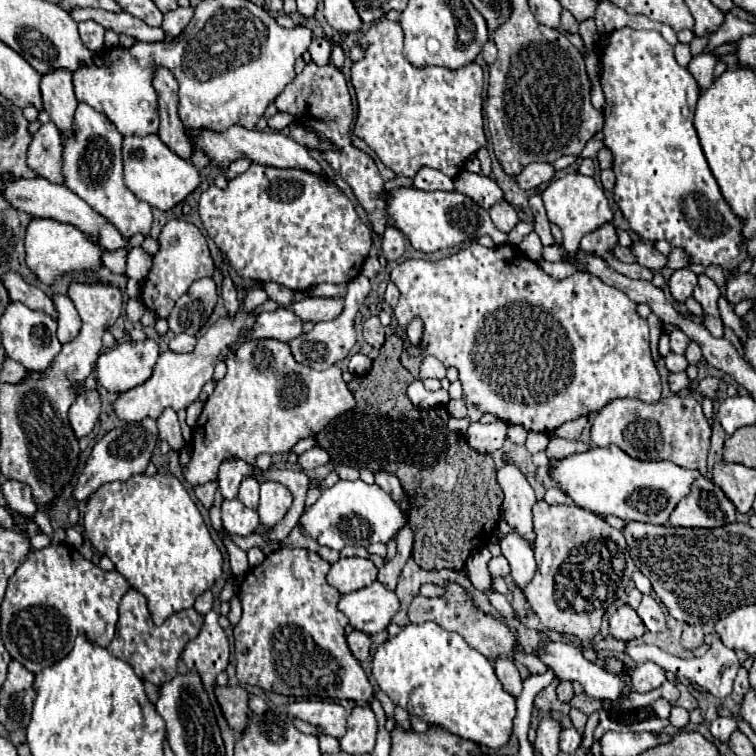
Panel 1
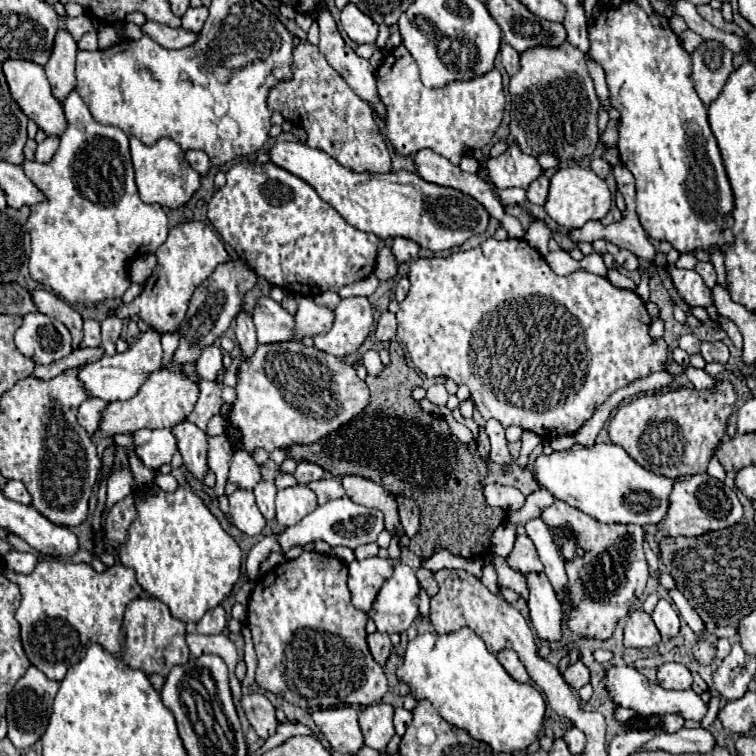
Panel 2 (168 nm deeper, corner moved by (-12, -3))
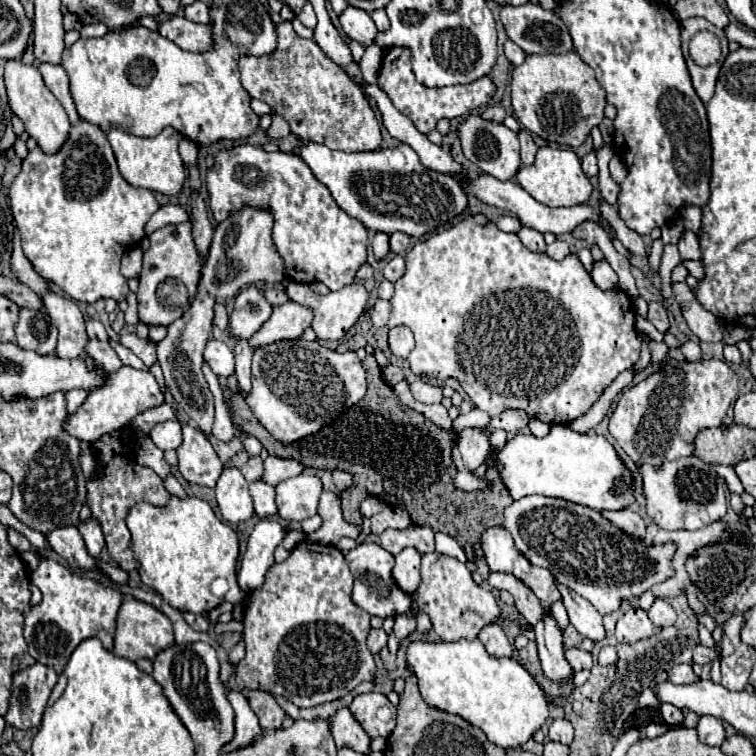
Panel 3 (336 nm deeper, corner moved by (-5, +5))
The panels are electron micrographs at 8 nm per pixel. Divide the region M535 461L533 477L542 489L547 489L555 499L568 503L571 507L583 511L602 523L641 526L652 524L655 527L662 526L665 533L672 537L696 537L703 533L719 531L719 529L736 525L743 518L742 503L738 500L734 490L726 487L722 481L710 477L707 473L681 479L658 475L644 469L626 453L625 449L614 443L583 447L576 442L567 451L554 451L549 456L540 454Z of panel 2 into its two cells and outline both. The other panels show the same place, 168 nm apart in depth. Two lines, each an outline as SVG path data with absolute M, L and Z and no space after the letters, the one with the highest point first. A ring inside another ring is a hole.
M576 442L567 451L554 451L549 456L540 454L535 461L533 477L542 489L550 491L555 499L607 524L662 526L670 495L678 480L644 469L625 449L614 443L583 447Z
M703 473L677 480L670 495L668 513L662 527L665 533L672 537L696 537L736 525L743 518L742 514L742 503L734 490L726 487L722 481Z

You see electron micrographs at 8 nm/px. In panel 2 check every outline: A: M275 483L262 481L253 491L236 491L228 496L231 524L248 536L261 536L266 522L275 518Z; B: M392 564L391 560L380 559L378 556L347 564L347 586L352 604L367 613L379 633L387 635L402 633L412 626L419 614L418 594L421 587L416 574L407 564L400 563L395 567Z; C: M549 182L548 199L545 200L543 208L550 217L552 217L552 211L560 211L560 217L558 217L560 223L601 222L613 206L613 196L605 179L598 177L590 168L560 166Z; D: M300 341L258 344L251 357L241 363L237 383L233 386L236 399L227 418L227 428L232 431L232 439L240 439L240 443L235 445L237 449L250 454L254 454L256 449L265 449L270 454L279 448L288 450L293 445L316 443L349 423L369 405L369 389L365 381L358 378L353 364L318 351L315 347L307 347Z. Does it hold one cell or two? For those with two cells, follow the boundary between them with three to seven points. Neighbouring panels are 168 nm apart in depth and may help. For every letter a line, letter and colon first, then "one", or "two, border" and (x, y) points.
A: two, border (253, 491), (255, 505), (267, 521)
B: two, border (393, 567), (392, 573), (381, 584), (375, 594), (367, 613)
C: one
D: one

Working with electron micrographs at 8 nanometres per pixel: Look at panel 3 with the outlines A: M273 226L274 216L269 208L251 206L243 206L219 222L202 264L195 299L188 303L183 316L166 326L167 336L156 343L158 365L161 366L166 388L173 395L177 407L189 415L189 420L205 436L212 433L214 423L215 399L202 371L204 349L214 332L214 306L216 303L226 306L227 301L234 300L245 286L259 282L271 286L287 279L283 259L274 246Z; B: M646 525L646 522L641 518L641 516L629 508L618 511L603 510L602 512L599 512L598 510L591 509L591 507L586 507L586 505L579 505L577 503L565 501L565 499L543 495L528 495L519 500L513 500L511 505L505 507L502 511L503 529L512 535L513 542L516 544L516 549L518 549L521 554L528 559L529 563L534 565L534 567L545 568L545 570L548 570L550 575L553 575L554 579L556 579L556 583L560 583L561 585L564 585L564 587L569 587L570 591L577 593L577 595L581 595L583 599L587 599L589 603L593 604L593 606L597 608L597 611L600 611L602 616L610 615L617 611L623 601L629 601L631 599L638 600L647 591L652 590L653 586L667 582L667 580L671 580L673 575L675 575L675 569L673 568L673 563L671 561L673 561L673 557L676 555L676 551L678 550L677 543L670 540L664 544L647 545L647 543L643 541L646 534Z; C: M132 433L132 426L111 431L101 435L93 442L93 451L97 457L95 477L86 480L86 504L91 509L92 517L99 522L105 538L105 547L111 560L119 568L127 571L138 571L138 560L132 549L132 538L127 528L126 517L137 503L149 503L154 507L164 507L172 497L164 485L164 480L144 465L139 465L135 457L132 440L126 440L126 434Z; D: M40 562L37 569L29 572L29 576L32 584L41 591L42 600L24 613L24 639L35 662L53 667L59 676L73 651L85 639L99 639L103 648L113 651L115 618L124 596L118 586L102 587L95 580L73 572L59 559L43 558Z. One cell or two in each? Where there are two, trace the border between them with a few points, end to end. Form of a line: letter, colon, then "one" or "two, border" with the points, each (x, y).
A: one
B: two, border (601, 514), (631, 537), (642, 538)
C: one
D: one

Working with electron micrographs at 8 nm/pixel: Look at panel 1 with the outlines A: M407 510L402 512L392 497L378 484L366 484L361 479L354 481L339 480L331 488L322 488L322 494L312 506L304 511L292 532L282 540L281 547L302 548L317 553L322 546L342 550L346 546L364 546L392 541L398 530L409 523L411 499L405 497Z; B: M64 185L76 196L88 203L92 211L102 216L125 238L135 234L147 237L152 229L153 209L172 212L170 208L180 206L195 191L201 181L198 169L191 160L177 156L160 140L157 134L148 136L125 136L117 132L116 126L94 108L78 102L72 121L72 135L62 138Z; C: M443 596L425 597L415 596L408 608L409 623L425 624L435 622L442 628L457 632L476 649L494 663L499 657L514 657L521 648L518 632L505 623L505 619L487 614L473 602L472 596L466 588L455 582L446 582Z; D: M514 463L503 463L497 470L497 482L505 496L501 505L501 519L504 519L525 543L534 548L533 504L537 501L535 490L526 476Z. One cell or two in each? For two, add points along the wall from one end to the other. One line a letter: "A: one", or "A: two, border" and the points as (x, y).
A: two, border (297, 526), (309, 536), (320, 546)
B: two, border (123, 137), (121, 144), (123, 181), (131, 191), (153, 208)
C: one
D: one

